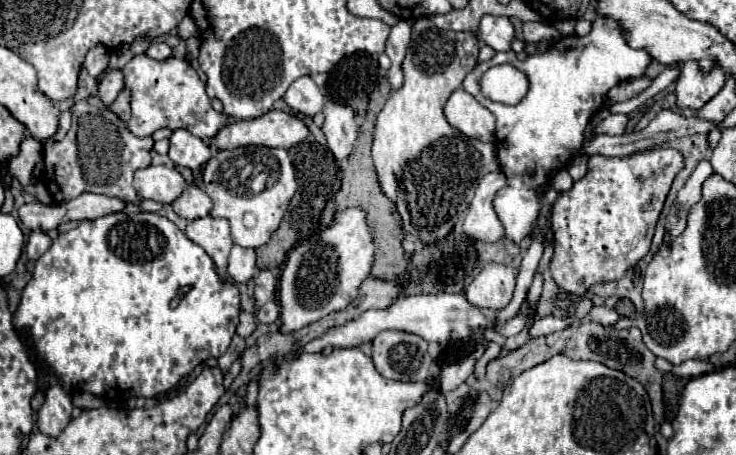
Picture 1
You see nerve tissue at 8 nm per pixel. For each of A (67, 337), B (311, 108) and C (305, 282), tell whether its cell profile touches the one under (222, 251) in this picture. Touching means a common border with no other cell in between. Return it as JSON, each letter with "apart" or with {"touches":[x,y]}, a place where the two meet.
{"A":{"touches":[205,251]},"B":"apart","C":"apart"}

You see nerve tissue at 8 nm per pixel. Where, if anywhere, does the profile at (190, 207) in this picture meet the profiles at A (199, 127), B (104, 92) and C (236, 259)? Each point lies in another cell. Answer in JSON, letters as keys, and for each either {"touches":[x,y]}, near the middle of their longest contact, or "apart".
{"A":"apart","B":"apart","C":"apart"}

